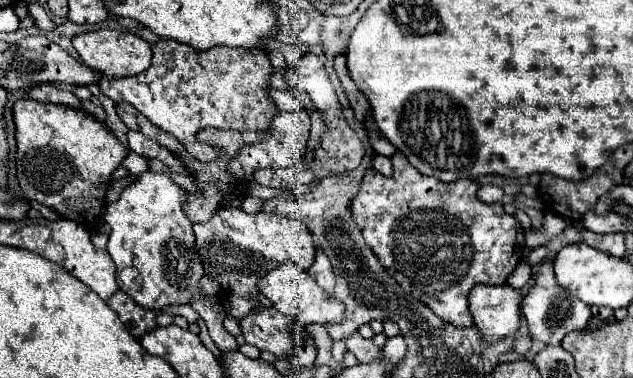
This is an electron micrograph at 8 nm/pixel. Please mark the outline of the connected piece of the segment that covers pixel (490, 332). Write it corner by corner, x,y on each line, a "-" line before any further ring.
476,284
470,292
470,312
474,326
484,340
514,336
520,326
522,290
506,284

